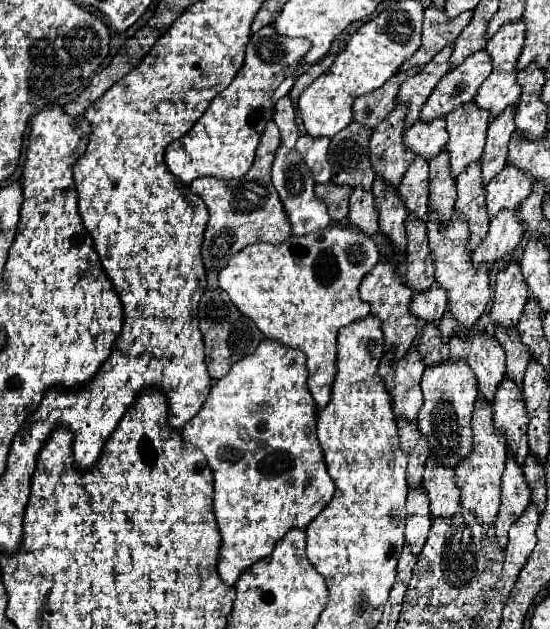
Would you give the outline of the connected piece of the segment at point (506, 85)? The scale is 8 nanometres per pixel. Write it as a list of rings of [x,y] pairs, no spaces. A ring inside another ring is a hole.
[[[520,18],[518,22],[506,22],[504,26],[500,26],[500,30],[488,40],[488,46],[486,50],[492,54],[492,64],[494,64],[494,70],[492,74],[484,80],[484,84],[480,86],[474,102],[484,108],[484,110],[490,110],[492,116],[498,116],[502,114],[502,110],[506,110],[508,106],[514,106],[518,100],[520,100],[520,84],[516,80],[516,62],[518,62],[518,56],[522,52],[522,46],[524,46],[524,38],[526,38],[526,24],[524,20]]]

